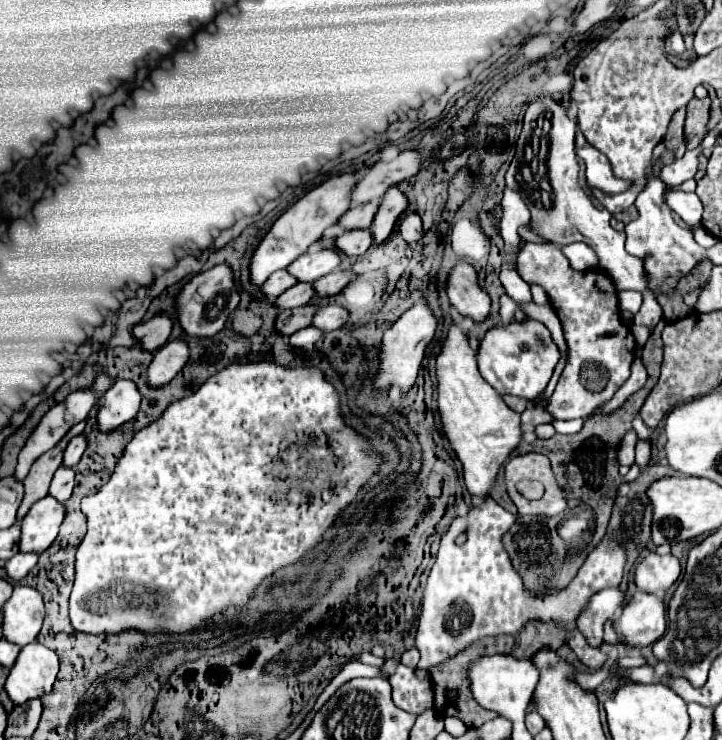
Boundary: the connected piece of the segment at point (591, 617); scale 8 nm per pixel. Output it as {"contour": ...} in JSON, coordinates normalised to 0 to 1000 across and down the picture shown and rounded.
{"contour":[[[835,796],[824,801],[813,818],[813,823],[802,831],[799,845],[810,858],[816,872],[830,874],[835,869],[835,845],[841,836],[852,831],[852,826],[866,815],[866,799],[860,796]]]}

